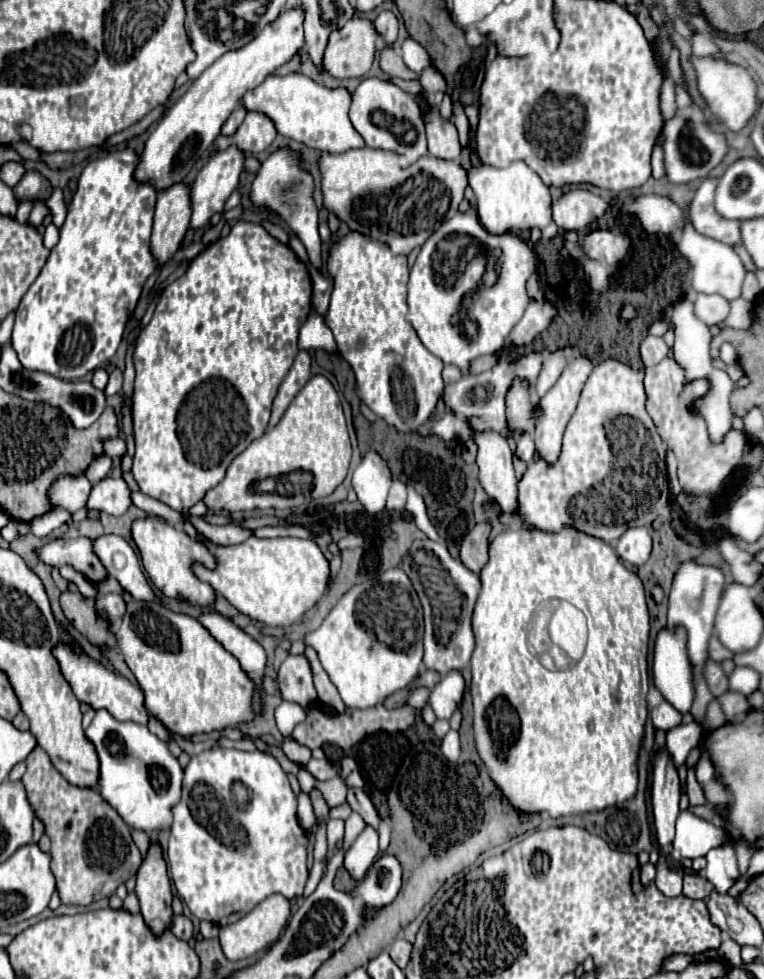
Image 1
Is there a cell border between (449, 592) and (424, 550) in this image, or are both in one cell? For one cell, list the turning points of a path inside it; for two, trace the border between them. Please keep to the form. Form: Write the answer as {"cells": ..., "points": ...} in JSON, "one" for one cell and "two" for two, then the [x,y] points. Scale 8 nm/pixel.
{"cells":"one","points":[[439,568]]}

